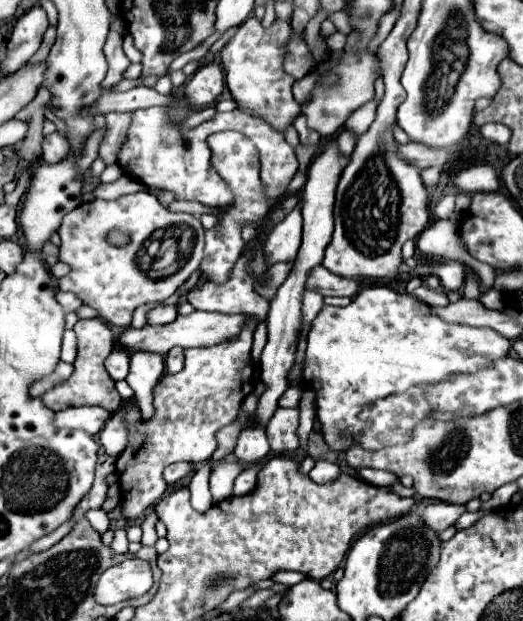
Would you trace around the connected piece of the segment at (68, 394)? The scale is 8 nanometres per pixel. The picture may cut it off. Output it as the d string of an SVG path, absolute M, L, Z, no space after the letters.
M87 318L87 320L79 320L75 324L75 334L79 340L79 354L75 360L75 370L71 374L71 378L67 382L63 382L61 386L55 386L51 390L47 390L41 400L45 402L47 408L51 410L63 410L69 406L101 406L107 408L107 412L115 412L121 406L121 396L115 390L115 380L109 378L107 370L105 370L105 358L113 352L115 348L115 334L113 330L99 318Z

